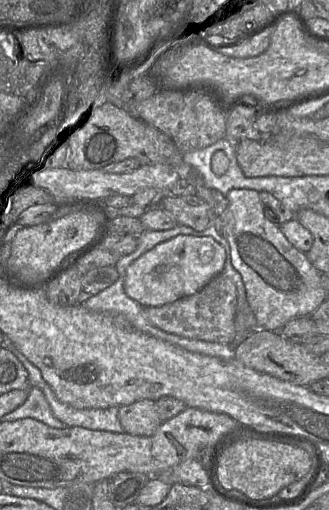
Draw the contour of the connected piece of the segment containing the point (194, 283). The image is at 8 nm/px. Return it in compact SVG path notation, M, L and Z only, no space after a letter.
M178 235L157 244L132 262L126 271L125 293L145 307L160 307L200 291L224 269L226 252L212 237Z

